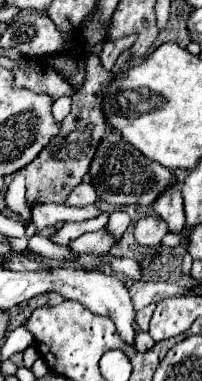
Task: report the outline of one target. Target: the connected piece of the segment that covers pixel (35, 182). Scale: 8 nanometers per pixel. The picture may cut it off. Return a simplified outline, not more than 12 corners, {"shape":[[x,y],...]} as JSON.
{"shape":[[86,58],[82,94],[60,134],[24,166],[28,206],[76,188],[106,134],[100,110],[112,80]]}

